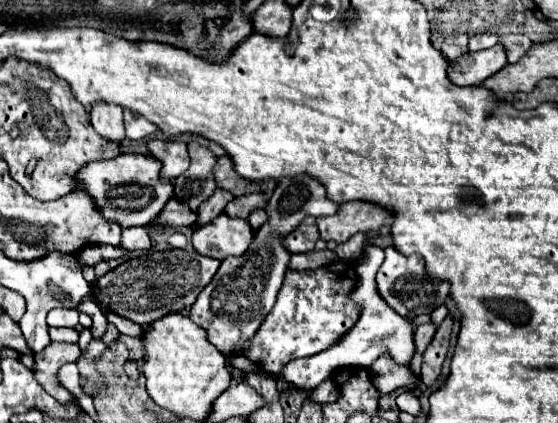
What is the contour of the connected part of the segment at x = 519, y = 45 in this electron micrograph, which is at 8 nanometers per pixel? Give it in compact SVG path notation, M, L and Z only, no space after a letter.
M504 35L500 43L502 47L506 47L508 63L516 63L532 47L532 41L526 35Z

